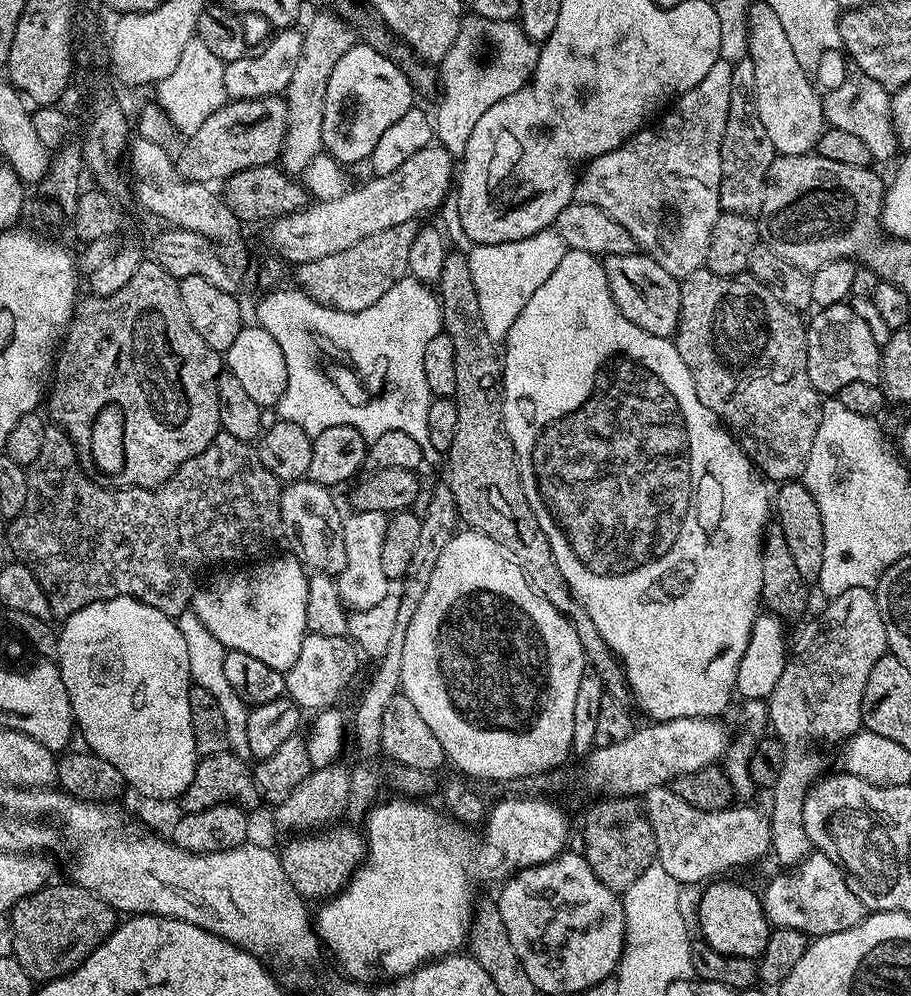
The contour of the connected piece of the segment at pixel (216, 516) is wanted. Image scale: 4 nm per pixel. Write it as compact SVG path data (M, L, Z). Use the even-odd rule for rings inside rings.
M48 426L45 427L42 434L42 446L38 450L38 458L34 458L34 462L27 465L26 475L28 478L26 506L22 506L19 514L7 521L8 548L16 555L13 557L19 563L25 564L34 574L34 578L38 578L48 599L52 615L56 618L67 618L70 614L74 614L94 602L119 596L129 596L140 600L146 606L154 606L154 610L162 610L162 614L175 618L189 611L192 593L198 587L196 575L203 568L208 568L211 564L220 564L223 560L247 561L244 560L247 556L256 556L259 552L266 551L276 539L279 541L284 534L282 514L280 513L282 482L278 478L274 478L274 474L270 474L270 470L266 470L266 466L262 466L259 451L249 441L234 438L229 432L223 430L214 438L214 442L210 442L210 446L206 446L206 450L202 450L202 454L190 458L167 482L158 485L157 488L103 488L101 484L90 480L86 473L80 469L80 461L76 459L76 448L72 444L72 439L60 428Z

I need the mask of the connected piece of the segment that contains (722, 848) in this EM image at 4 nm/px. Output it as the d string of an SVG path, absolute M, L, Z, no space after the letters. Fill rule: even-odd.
M668 786L652 788L649 792L643 793L642 807L654 830L656 859L662 866L662 870L666 870L666 874L674 877L681 886L700 883L703 885L721 874L731 873L728 871L738 867L739 864L752 864L773 851L770 819L765 813L763 816L756 808L729 806L709 812L698 810L698 806L690 806L690 802L682 802L682 798L678 798L678 794L674 794Z

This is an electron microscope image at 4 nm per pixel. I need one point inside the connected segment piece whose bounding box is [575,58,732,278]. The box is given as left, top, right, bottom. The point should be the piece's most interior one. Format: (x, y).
(663, 184)

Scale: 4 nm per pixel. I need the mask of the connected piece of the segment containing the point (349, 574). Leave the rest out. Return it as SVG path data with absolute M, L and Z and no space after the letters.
M358 512L343 517L346 564L335 577L336 590L349 609L363 610L382 602L388 589L386 573L382 571L382 538L386 536L388 516L382 512Z

